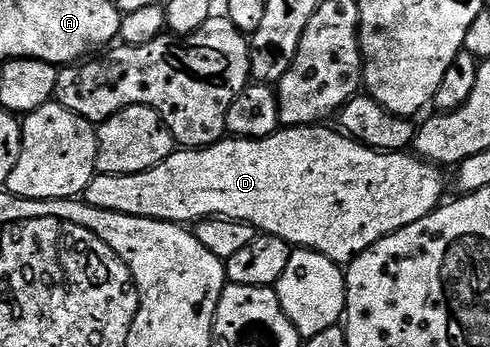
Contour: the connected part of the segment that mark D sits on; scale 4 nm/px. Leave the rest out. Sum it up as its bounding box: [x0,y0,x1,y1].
[83,124,444,264]

